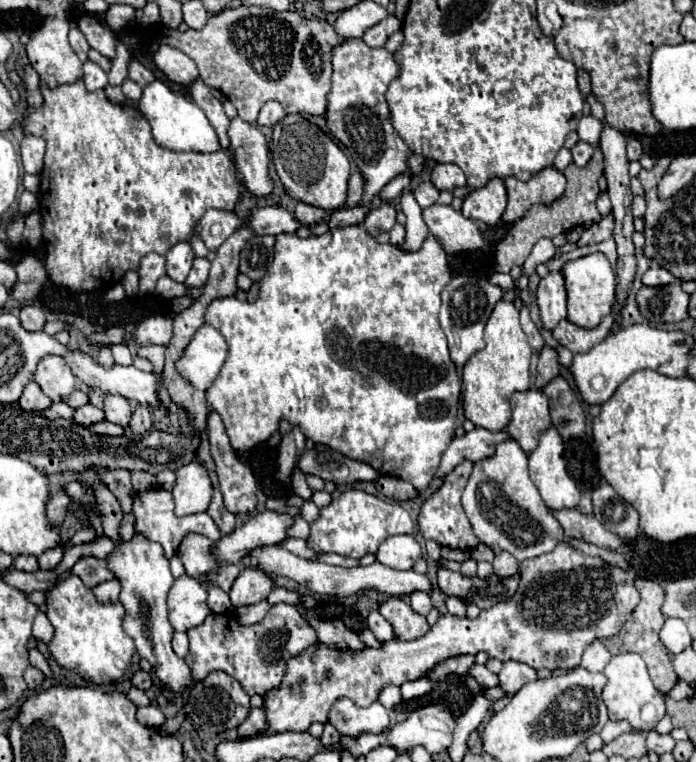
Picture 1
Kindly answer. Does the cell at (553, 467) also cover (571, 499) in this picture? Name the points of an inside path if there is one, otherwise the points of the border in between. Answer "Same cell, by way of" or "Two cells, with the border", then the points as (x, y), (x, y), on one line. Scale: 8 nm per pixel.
Same cell, by way of (554, 487)

